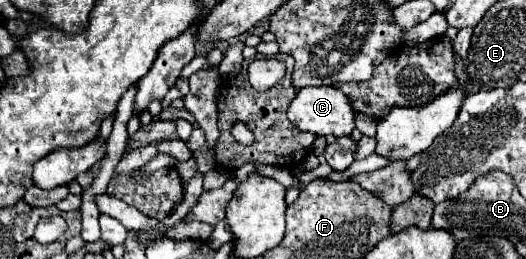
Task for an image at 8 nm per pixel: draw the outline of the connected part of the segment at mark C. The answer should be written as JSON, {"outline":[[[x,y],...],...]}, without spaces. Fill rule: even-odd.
{"outline":[[[331,85],[299,89],[297,97],[289,105],[287,117],[295,127],[309,131],[309,133],[315,133],[315,135],[341,137],[341,135],[349,135],[355,129],[355,109],[353,109],[349,97]]]}

